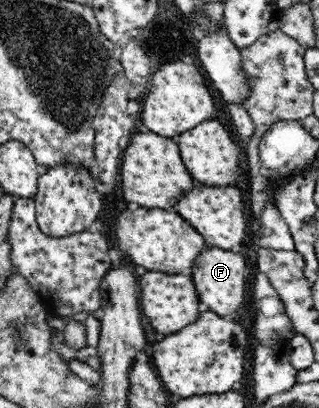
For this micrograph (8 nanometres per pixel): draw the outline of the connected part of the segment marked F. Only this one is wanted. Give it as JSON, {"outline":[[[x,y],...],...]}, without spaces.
{"outline":[[[205,247],[193,262],[189,274],[196,284],[202,308],[215,311],[217,315],[224,317],[231,317],[241,309],[245,301],[247,275],[249,275],[247,263],[241,254],[223,250],[221,247]]]}

